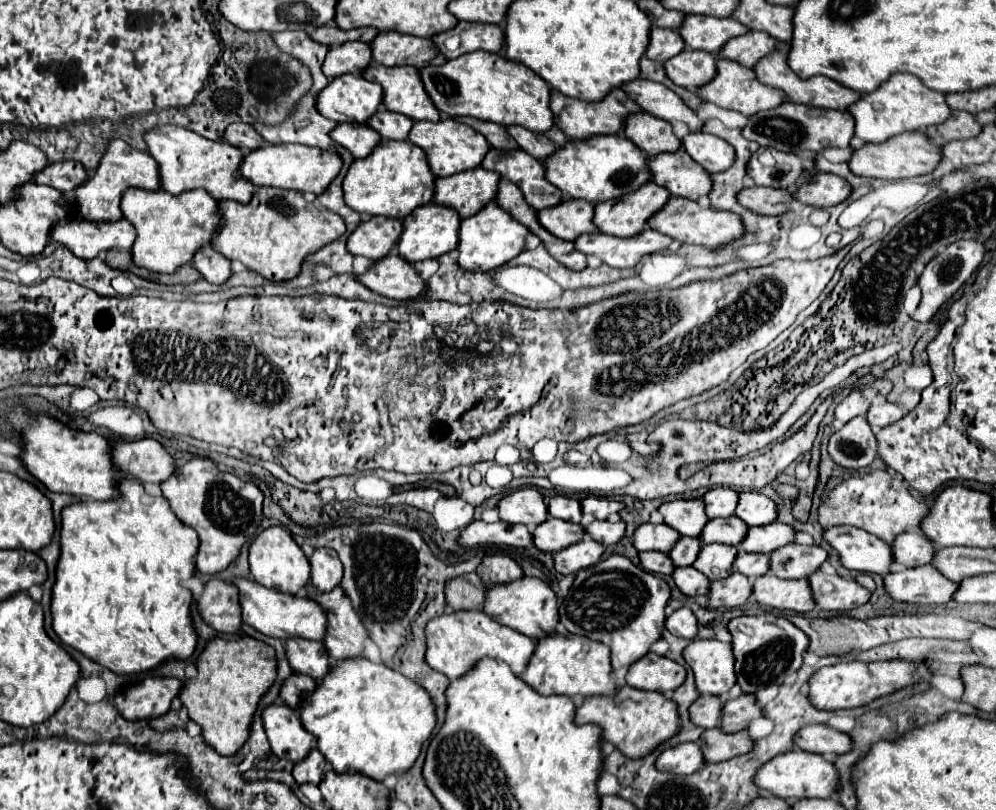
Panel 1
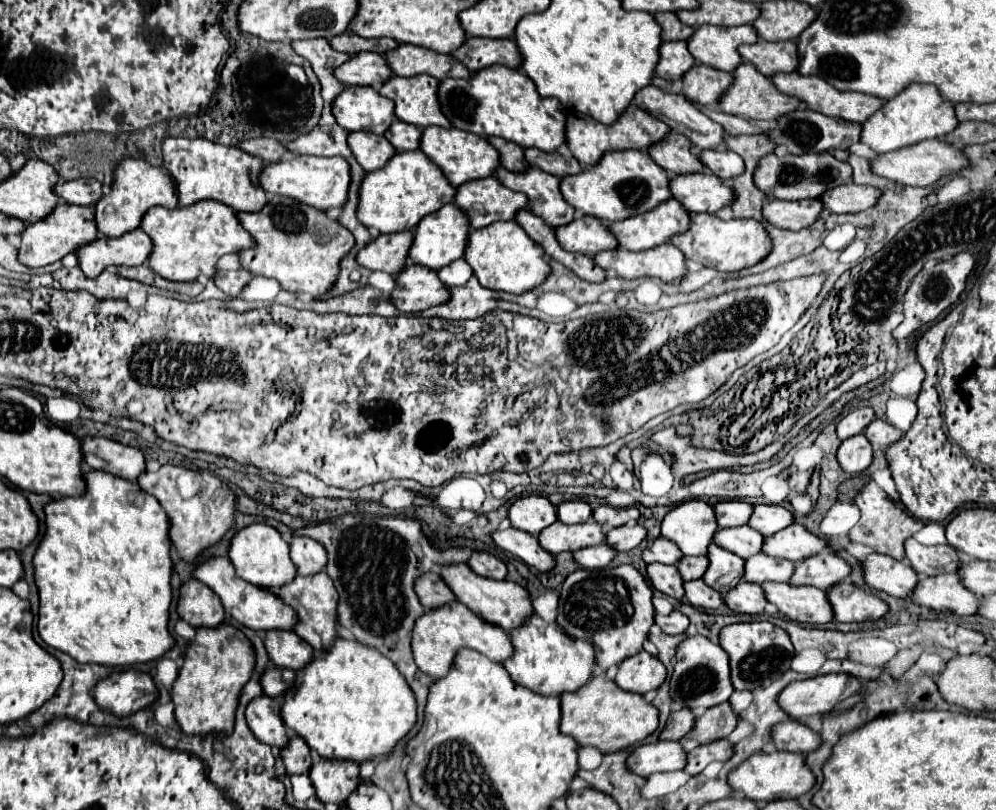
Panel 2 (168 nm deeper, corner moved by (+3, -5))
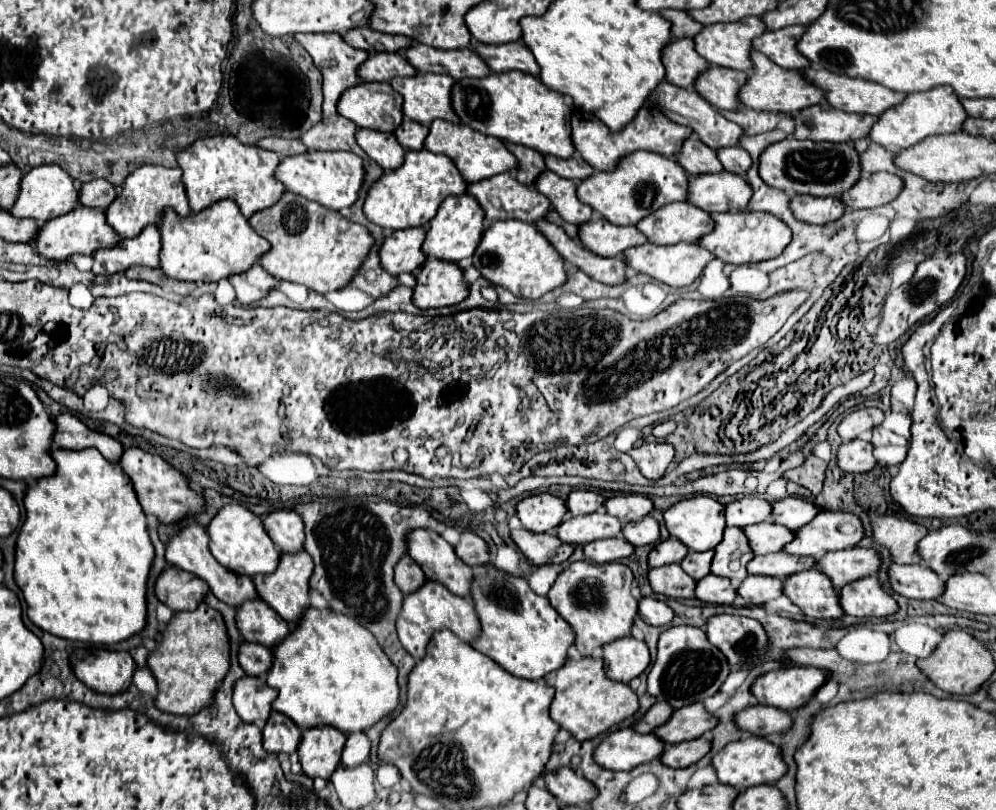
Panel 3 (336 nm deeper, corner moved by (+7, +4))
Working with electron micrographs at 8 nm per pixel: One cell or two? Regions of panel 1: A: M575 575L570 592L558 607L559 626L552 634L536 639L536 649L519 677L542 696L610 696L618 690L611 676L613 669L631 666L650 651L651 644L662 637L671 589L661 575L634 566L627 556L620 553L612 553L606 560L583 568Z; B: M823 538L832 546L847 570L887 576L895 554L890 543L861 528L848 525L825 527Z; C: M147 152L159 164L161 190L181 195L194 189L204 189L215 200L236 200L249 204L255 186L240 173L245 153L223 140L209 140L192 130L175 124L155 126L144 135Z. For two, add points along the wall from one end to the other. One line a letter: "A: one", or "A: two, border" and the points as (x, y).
A: two, border (559, 626), (569, 632), (601, 641), (609, 649), (612, 669)
B: one
C: one

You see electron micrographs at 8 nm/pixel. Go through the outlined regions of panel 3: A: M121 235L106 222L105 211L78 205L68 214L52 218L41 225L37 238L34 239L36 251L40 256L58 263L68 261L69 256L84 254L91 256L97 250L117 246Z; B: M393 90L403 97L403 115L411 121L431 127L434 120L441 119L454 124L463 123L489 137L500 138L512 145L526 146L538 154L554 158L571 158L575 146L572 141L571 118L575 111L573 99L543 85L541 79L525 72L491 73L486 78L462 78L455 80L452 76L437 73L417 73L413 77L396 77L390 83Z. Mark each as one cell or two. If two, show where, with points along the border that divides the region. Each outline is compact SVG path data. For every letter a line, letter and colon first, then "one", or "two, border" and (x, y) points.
A: one
B: two, border (456, 80), (451, 89), (450, 100), (452, 110), (460, 122)

